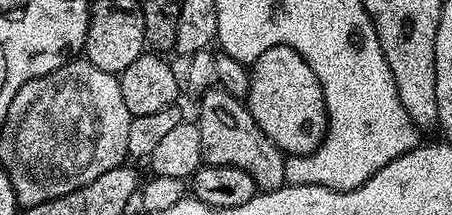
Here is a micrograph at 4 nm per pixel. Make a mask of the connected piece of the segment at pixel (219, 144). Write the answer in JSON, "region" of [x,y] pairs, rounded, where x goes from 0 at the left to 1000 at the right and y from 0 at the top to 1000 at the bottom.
{"region":[[[485,395],[462,405],[440,460],[442,521],[429,540],[429,567],[438,619],[447,619],[451,758],[518,767],[518,786],[538,786],[542,805],[553,805],[553,823],[562,823],[577,893],[613,888],[631,865],[633,726],[615,674],[606,674],[606,656],[597,656],[597,637],[588,637],[588,619],[580,619],[571,563],[562,563],[549,521],[546,474],[520,460]]]}

